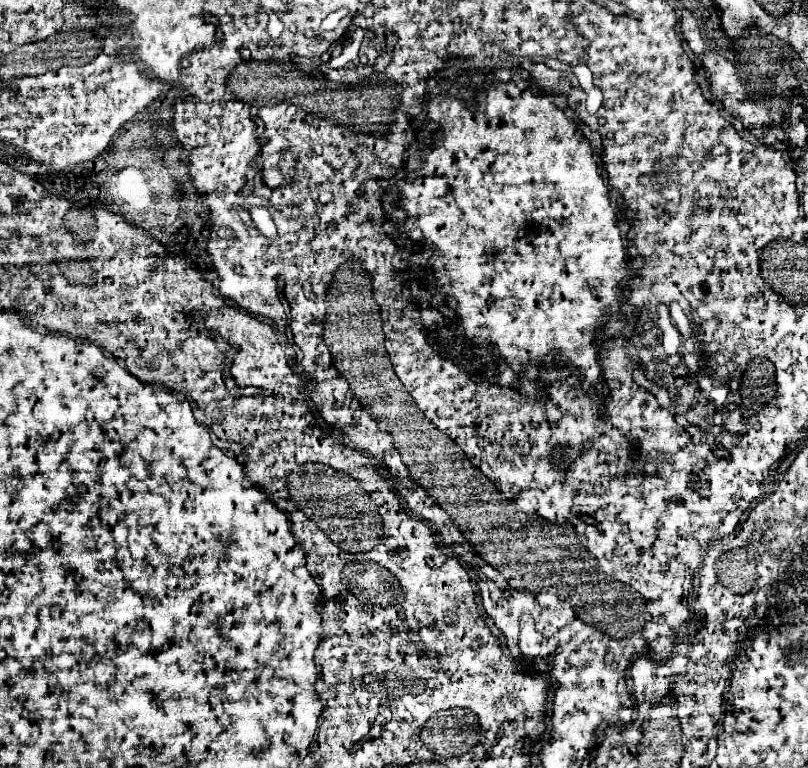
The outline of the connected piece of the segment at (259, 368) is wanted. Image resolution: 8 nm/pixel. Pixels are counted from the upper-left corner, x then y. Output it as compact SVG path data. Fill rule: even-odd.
M238 309L226 311L222 315L212 313L204 319L204 323L206 323L206 327L224 335L231 345L238 344L238 353L234 355L234 363L230 369L230 373L238 385L242 385L242 387L252 385L252 387L268 389L268 367L290 367L287 357L282 353L274 329L270 325L262 323L260 319L252 317L250 313L238 311Z

